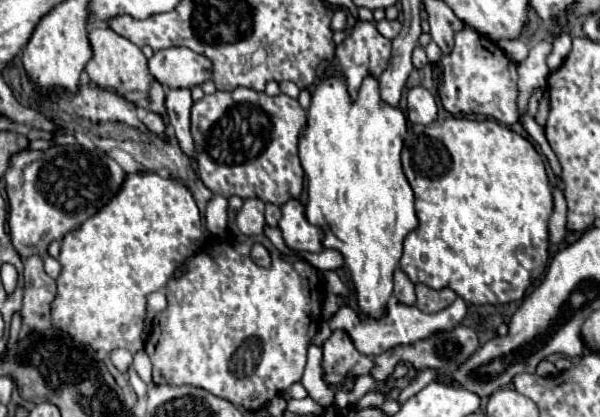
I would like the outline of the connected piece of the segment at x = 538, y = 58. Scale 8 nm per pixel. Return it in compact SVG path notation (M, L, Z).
M541 41L535 47L531 47L527 59L517 65L517 73L519 73L519 115L525 113L531 91L539 85L543 85L543 87L547 85L549 67L547 67L545 59L547 59L549 53L551 53L551 43Z

